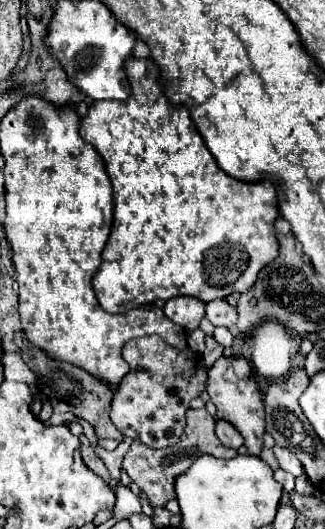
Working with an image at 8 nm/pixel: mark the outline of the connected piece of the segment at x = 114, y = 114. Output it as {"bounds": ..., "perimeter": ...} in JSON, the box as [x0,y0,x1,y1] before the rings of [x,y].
{"bounds":[81,60,279,314],"perimeter":[[[127,60],[131,96],[127,102],[93,102],[81,120],[81,138],[89,142],[103,158],[113,184],[115,214],[107,246],[101,254],[101,266],[93,276],[93,290],[103,310],[125,314],[155,300],[191,296],[201,302],[227,298],[235,292],[251,290],[263,266],[279,256],[275,238],[275,220],[279,218],[277,190],[271,180],[243,182],[225,174],[207,150],[189,110],[175,106],[165,96],[161,70],[153,60]]]}

